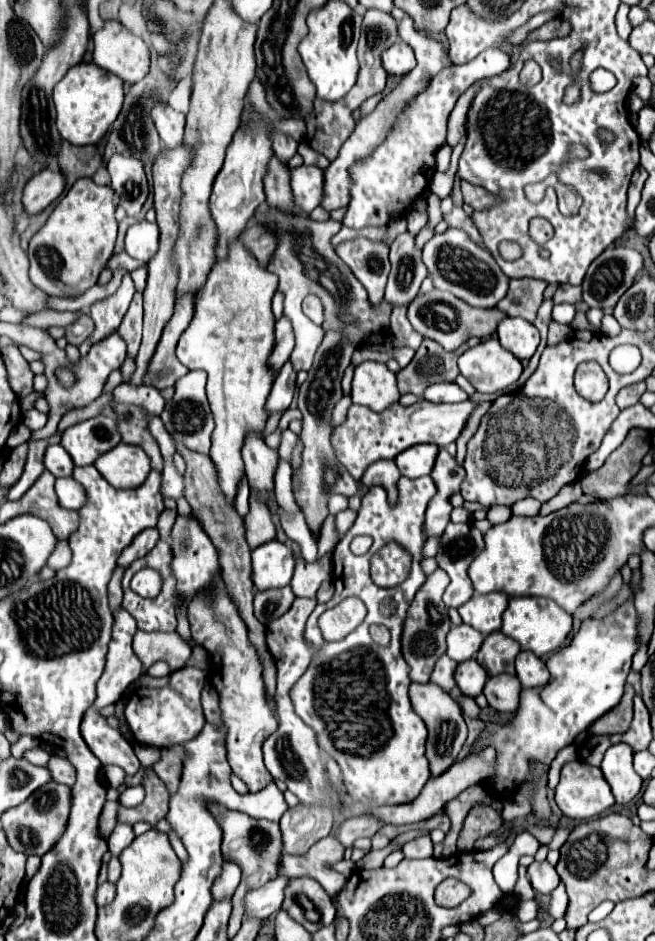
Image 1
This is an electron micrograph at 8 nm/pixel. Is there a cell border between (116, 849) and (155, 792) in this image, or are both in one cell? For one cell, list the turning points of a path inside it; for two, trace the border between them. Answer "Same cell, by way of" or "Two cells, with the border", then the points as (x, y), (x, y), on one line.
Two cells, with the border (119, 821), (127, 822), (128, 824), (133, 825)

